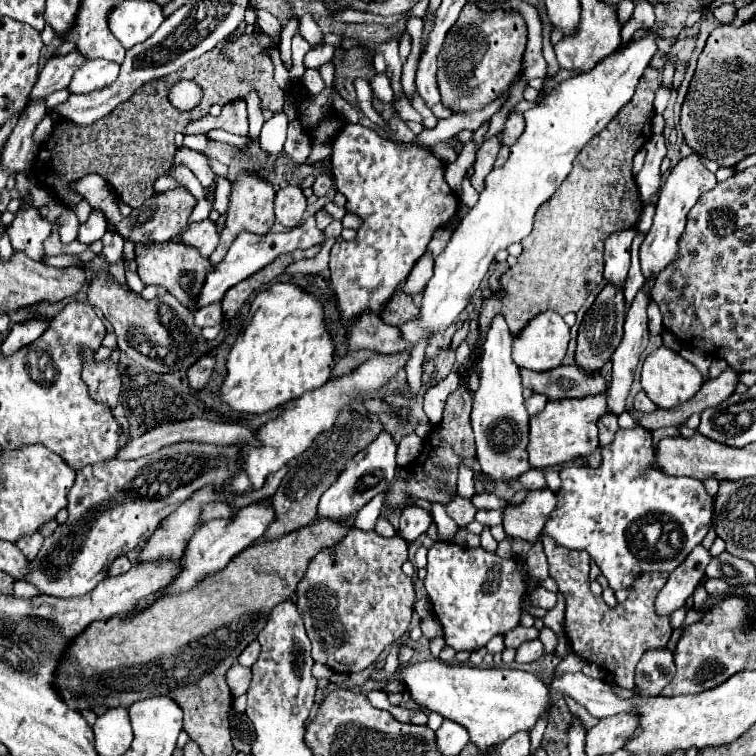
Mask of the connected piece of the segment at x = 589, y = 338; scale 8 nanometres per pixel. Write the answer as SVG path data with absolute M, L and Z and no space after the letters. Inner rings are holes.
M607 285L591 305L591 309L585 313L583 323L579 327L579 337L577 337L577 353L575 353L575 363L581 371L587 371L589 375L601 373L603 365L611 361L611 355L619 347L623 339L623 321L625 321L625 299L619 293L617 287Z

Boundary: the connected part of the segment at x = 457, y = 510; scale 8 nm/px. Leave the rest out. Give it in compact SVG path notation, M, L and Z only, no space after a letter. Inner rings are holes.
M455 495L455 499L451 499L447 505L447 515L459 525L459 527L465 527L467 523L471 523L475 519L475 513L477 509L473 507L473 503L469 499L463 499L461 495Z

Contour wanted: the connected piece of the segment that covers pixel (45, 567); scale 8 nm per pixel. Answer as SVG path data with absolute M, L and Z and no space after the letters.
M175 443L169 447L163 447L151 455L145 455L135 461L125 463L93 463L89 467L83 467L77 471L75 485L71 487L67 495L67 521L59 525L53 535L45 537L43 547L39 555L29 561L29 573L23 577L23 581L37 587L39 593L53 595L53 597L79 597L83 593L89 593L107 577L107 571L111 563L119 557L135 549L139 543L145 543L157 525L171 515L195 489L201 489L205 485L219 487L225 479L233 477L235 493L247 491L247 475L239 473L237 467L237 447L235 445L205 445L205 443Z

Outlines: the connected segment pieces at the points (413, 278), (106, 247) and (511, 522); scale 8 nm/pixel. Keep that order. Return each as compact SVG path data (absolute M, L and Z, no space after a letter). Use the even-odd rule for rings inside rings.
M425 253L423 259L419 259L419 263L415 263L415 267L411 269L411 273L403 285L403 291L409 295L423 291L423 287L431 279L431 275L433 275L433 257L431 257L431 253Z
M107 231L101 241L103 241L103 255L109 263L115 263L117 259L123 257L123 237L121 235Z
M551 489L529 491L521 503L507 503L503 509L503 527L511 537L535 543L549 513L555 509L555 499Z

